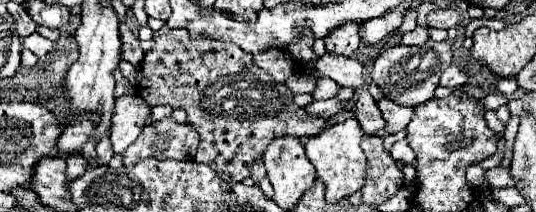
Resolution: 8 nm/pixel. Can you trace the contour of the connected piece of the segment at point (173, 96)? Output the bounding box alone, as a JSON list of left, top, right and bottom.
[139,26,327,182]

